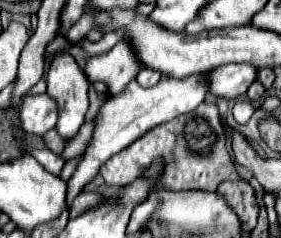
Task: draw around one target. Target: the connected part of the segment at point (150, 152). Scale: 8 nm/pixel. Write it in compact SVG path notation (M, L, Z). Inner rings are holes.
M212 101L202 103L194 113L186 113L170 123L162 123L154 129L150 129L146 135L142 135L138 141L134 141L130 147L116 153L112 159L108 159L100 175L108 185L124 187L132 183L136 177L144 173L144 169L156 159L164 157L166 161L166 189L200 189L200 191L216 191L216 187L230 179L242 179L236 173L236 167L232 163L230 151L226 147L226 133L220 123L218 107Z

